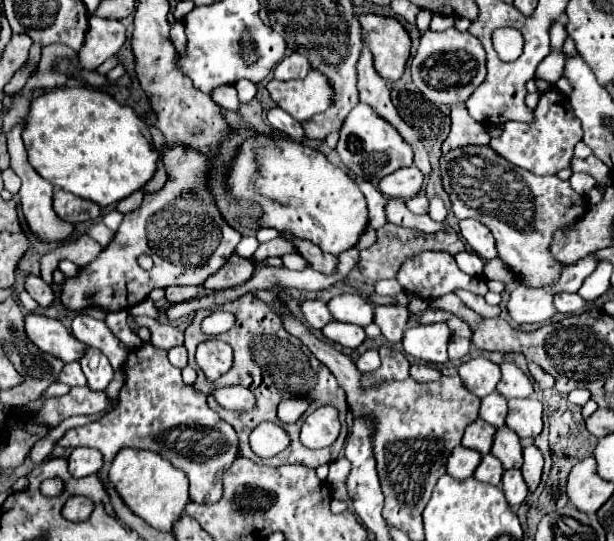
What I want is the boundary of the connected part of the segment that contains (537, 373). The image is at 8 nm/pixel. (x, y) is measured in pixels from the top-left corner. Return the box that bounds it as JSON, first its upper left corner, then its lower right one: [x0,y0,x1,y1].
[528,363,554,389]

